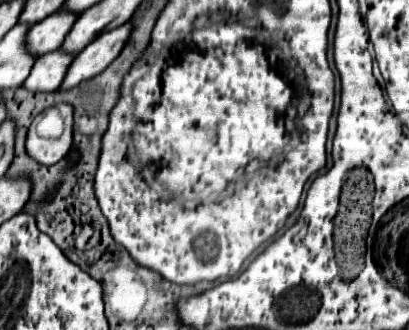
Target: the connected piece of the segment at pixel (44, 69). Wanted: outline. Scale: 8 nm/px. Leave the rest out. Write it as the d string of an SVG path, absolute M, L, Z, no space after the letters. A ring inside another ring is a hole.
M52 51L44 57L38 57L30 75L22 83L28 91L56 91L60 87L60 81L64 79L64 73L74 57L60 57L60 53Z

